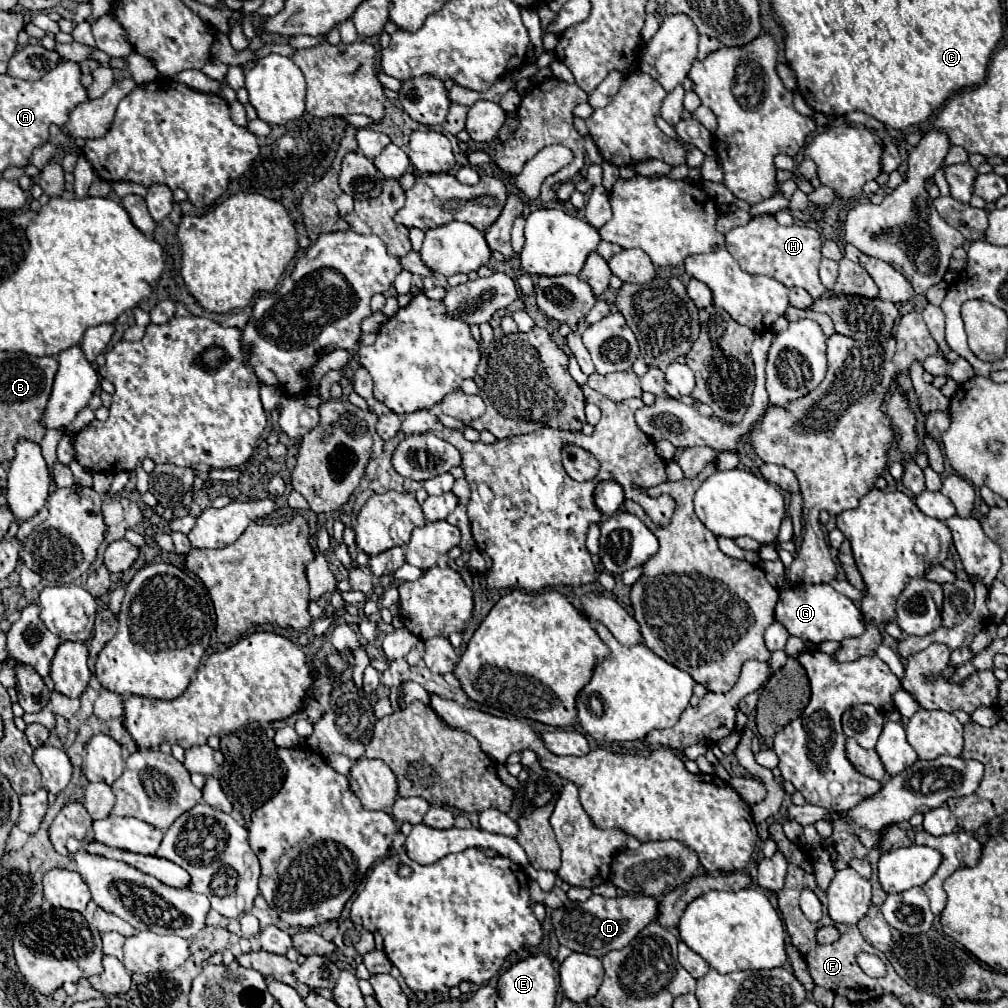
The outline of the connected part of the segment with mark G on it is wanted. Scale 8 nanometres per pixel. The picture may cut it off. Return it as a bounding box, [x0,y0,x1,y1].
[774,584,864,644]

